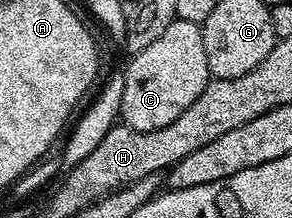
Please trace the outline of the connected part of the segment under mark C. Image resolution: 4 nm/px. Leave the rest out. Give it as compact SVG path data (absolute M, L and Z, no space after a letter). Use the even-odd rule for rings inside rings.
M173 20L147 50L139 50L128 57L129 65L123 68L125 81L123 82L123 102L121 103L120 119L128 128L134 128L140 132L150 132L151 130L163 130L163 126L171 126L199 94L209 84L211 79L209 67L207 66L207 50L203 50L203 34L201 25L186 20Z

